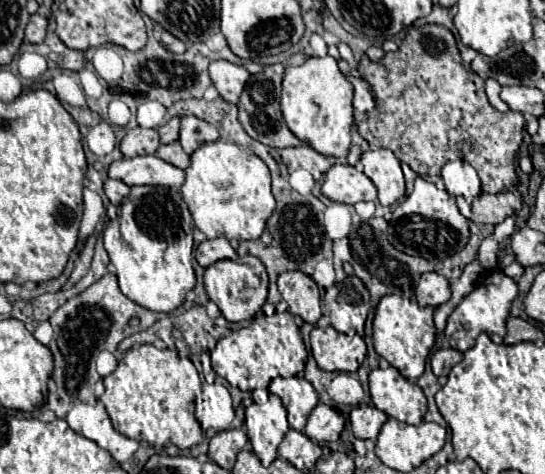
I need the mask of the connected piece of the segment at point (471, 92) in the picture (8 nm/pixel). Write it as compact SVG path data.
M437 24L409 28L401 48L397 52L387 52L381 62L371 62L367 56L363 56L359 62L359 74L373 86L377 94L377 106L367 114L365 126L361 126L361 122L357 124L359 134L371 146L389 148L419 176L439 174L441 166L449 160L467 160L479 172L483 192L489 194L507 192L519 184L517 152L523 142L523 114L513 110L499 112L489 104L483 78L479 78L471 66L461 60L451 30Z

